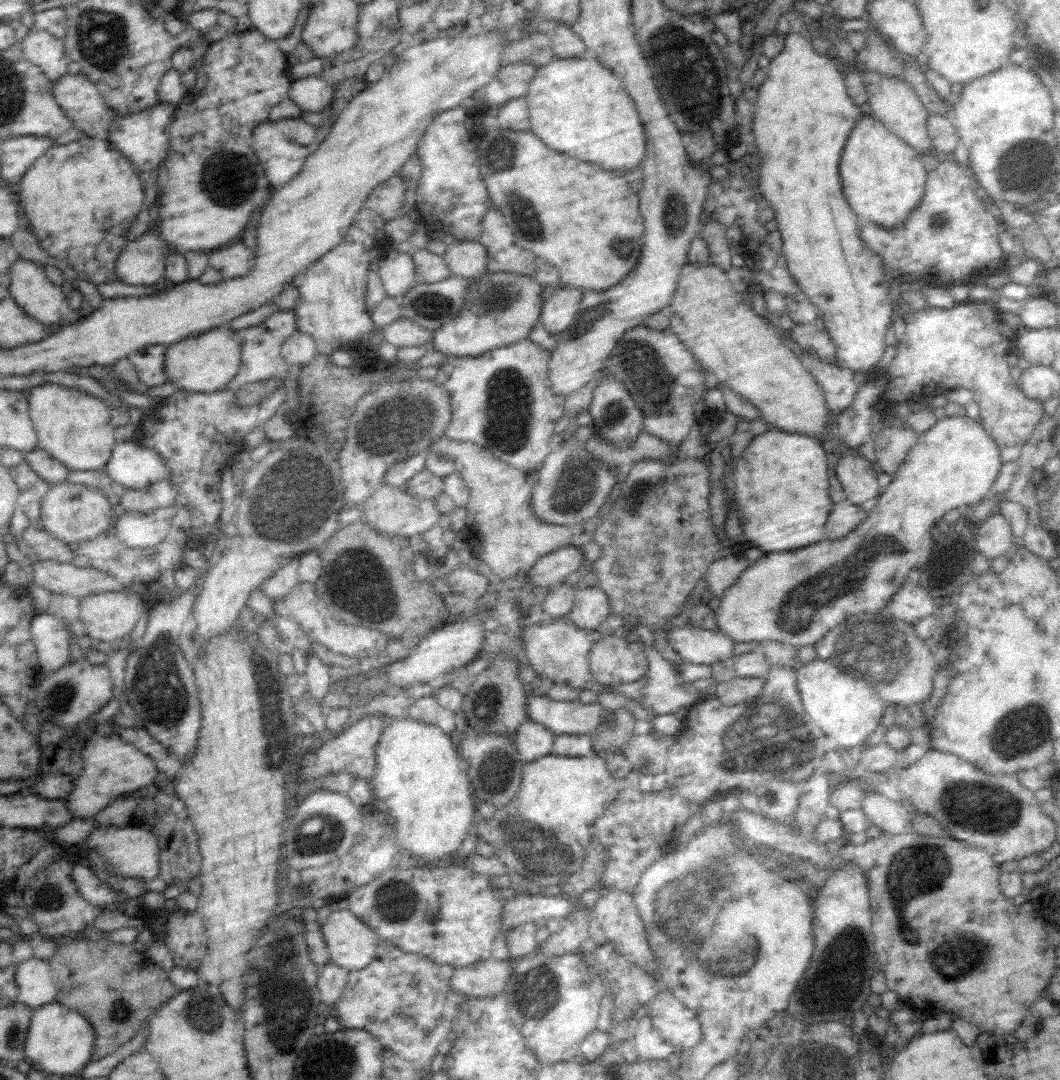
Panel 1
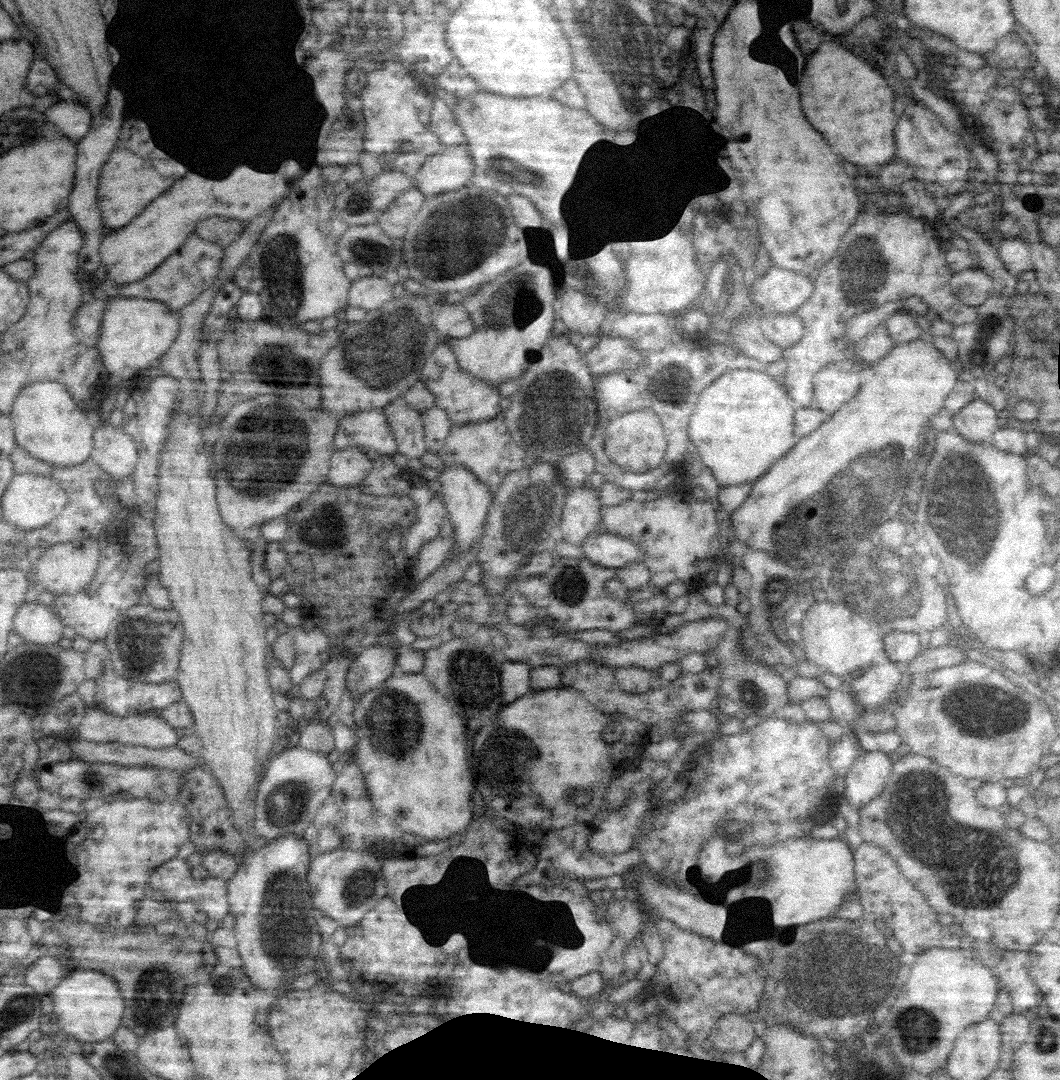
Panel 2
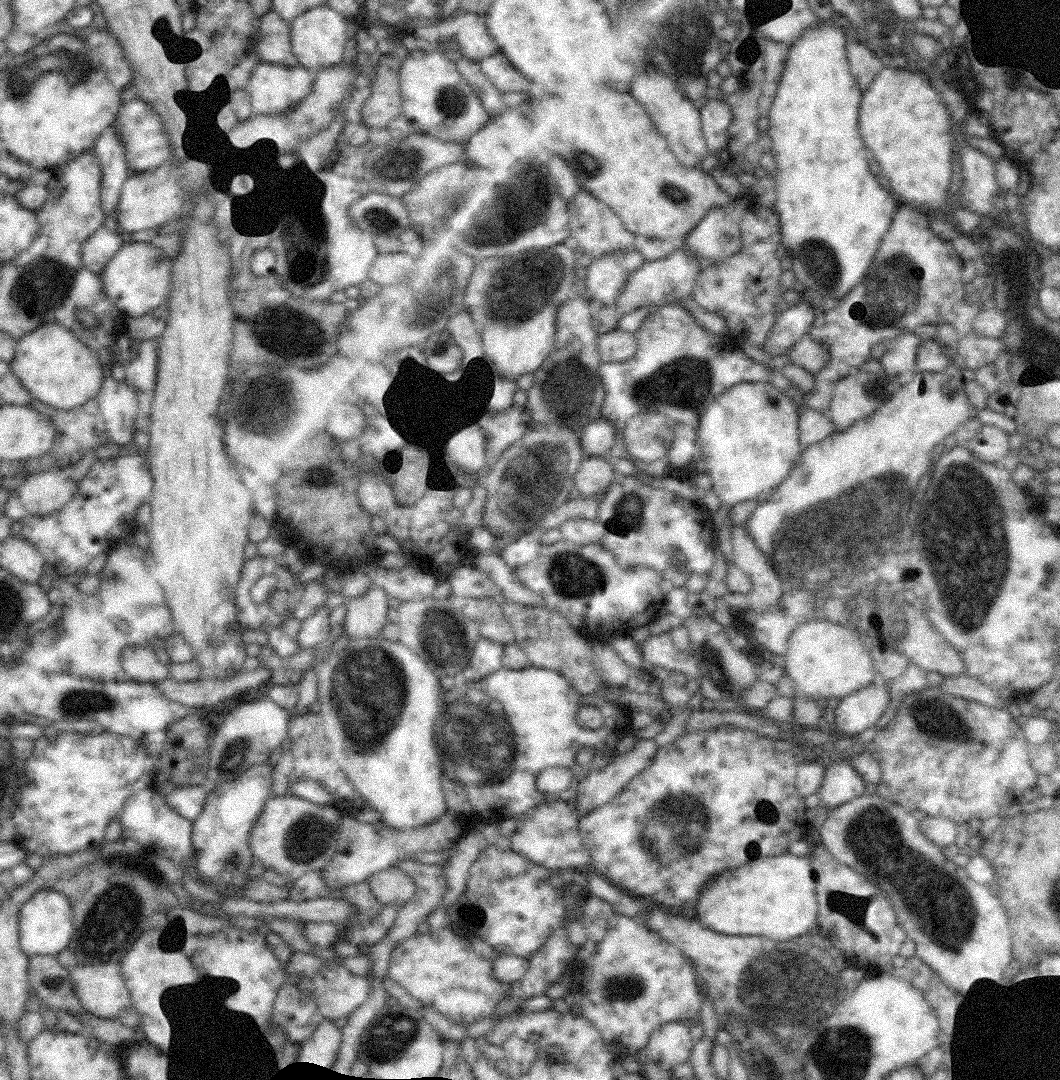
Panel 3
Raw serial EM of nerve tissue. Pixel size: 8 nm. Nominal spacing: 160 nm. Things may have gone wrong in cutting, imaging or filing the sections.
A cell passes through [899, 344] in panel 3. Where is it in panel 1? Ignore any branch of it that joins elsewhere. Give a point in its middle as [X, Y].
[892, 444]

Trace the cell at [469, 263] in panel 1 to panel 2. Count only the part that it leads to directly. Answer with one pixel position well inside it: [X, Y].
[451, 168]

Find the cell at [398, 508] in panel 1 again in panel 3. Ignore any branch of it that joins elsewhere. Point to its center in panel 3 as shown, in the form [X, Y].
[347, 420]

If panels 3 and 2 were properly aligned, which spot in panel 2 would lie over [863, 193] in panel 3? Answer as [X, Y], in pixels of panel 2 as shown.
[823, 173]

